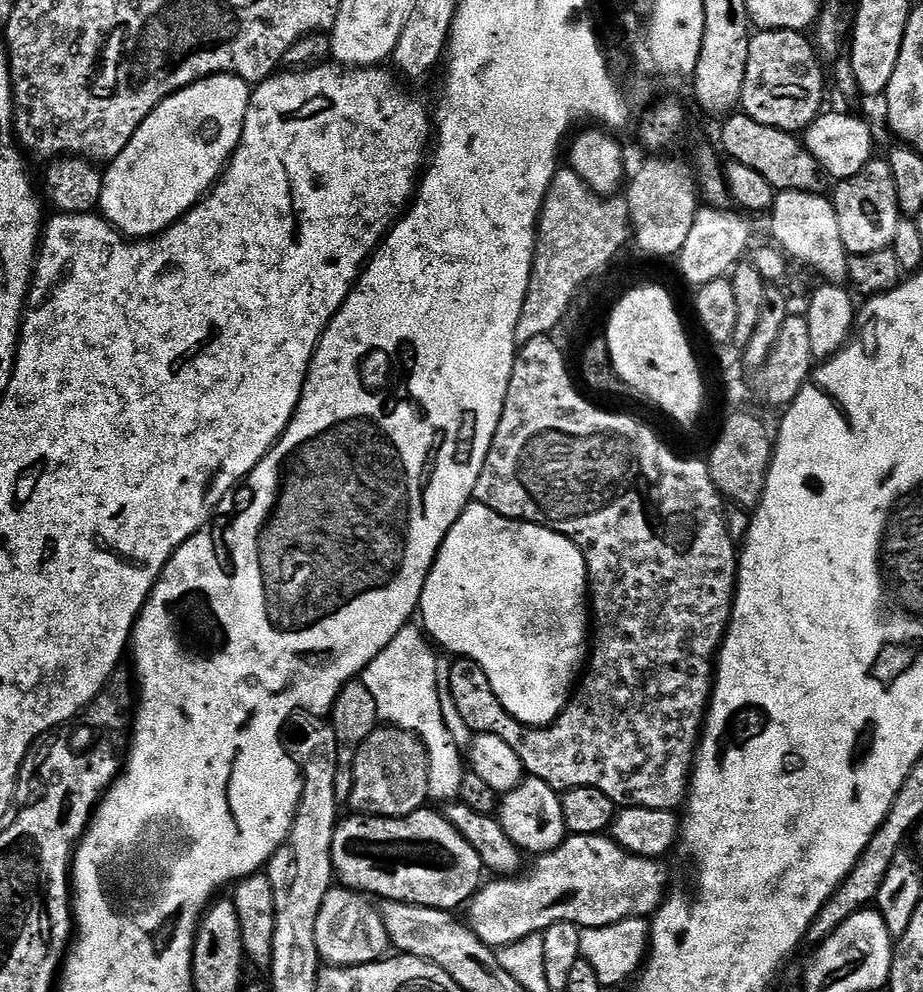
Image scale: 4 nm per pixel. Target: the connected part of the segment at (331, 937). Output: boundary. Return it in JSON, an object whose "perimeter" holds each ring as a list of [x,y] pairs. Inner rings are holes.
{"perimeter":[[[332,886],[325,894],[317,918],[316,942],[317,954],[328,966],[375,964],[390,948],[388,931],[377,905],[361,893],[343,886]]]}

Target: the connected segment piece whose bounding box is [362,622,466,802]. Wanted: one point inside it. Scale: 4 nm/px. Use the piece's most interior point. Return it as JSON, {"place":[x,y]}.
{"place":[403,677]}

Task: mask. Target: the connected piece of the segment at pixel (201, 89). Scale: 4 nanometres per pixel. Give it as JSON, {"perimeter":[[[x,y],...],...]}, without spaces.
{"perimeter":[[[215,75],[208,76],[203,80],[181,89],[161,101],[155,110],[137,128],[137,132],[128,140],[127,146],[118,154],[116,159],[107,165],[104,172],[104,189],[100,195],[99,211],[105,220],[116,229],[117,232],[128,238],[156,238],[160,233],[165,232],[178,220],[183,220],[201,200],[207,197],[210,189],[221,179],[230,157],[237,148],[240,147],[240,132],[236,130],[243,129],[244,119],[248,113],[250,103],[250,84],[242,77],[236,75]]]}

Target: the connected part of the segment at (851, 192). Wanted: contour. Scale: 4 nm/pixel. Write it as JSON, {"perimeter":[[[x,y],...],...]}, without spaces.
{"perimeter":[[[874,158],[858,174],[835,185],[836,196],[831,202],[836,208],[842,242],[848,256],[874,254],[892,248],[902,213],[898,206],[898,190],[894,186],[894,170],[887,159]]]}

